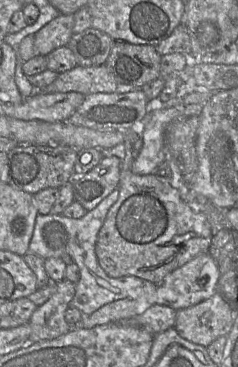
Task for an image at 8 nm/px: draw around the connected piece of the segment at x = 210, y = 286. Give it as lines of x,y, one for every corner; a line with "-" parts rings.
207,253
200,255
167,274
160,284
145,281
134,298
125,298
108,303
90,315
83,314
82,319
70,325
72,329
89,329
98,325
104,325
115,321
130,319
141,315
152,305
166,305
175,310
192,307
204,300
211,298
217,292
217,284
220,271
217,262

